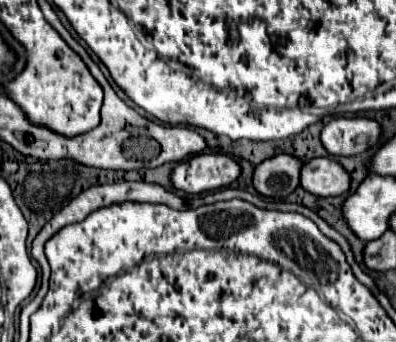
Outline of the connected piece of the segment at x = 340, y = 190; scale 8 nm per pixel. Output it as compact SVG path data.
M312 158L304 164L300 186L316 196L342 196L350 190L350 174L332 158Z

